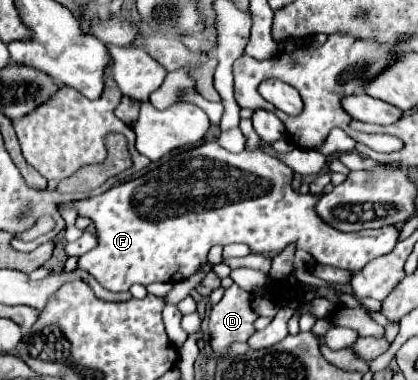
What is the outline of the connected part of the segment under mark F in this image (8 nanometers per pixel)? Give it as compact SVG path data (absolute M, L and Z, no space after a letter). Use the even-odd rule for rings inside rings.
M205 142L201 146L183 150L171 156L161 166L149 170L147 174L117 184L95 198L85 198L68 202L79 216L87 216L93 220L97 228L97 246L83 254L77 262L77 268L95 276L95 280L113 292L125 292L133 284L151 284L151 282L179 282L207 260L207 252L211 246L235 244L243 242L255 254L279 254L289 244L295 244L297 250L305 250L313 256L317 264L349 270L351 276L363 270L363 266L383 254L389 254L399 240L399 230L393 225L379 229L366 229L359 232L339 232L321 222L317 212L313 210L319 202L321 194L297 194L291 188L291 170L279 162L277 158L255 150L243 150L239 154L225 152L219 142ZM263 178L269 178L269 190L263 194Z

